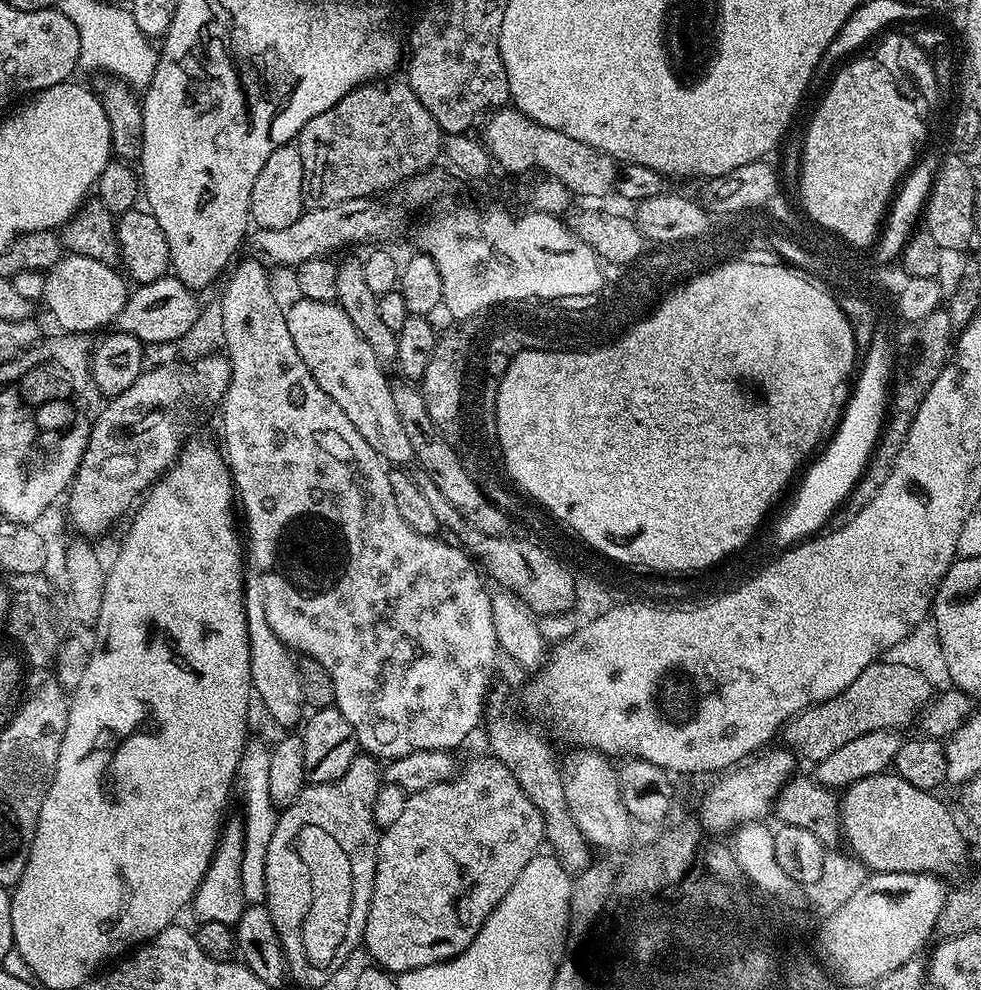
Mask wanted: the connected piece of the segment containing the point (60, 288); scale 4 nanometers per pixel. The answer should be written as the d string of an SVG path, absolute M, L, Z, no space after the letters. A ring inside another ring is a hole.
M71 254L65 255L53 268L48 269L44 278L42 304L52 311L60 327L57 329L85 334L96 334L99 328L107 329L118 318L118 314L122 314L130 291L125 277L119 271L116 273L116 270L111 264Z

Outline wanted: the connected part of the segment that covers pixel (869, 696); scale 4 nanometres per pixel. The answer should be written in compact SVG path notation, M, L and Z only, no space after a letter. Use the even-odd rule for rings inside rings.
M880 660L866 666L842 694L826 702L815 704L805 712L793 716L782 729L783 742L797 757L805 756L809 762L825 760L846 742L862 738L874 730L901 730L916 716L916 708L923 709L932 703L934 687L924 674L913 667L890 665Z

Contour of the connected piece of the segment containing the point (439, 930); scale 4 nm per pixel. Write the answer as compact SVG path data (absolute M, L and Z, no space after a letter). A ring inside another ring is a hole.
M491 754L480 756L477 760L472 760L459 774L453 775L450 780L443 780L437 784L426 786L426 790L418 790L411 793L405 802L405 809L398 819L398 822L389 828L383 829L380 837L380 845L376 851L376 873L374 874L374 886L372 887L372 901L370 910L366 918L366 930L362 941L363 947L368 947L368 952L373 956L375 963L384 971L393 974L418 970L422 966L434 966L447 960L453 960L456 956L466 951L474 942L474 938L480 933L480 927L490 918L490 914L506 898L506 894L522 870L541 851L544 839L544 820L534 802L526 798L522 786L514 778L511 770L504 765L501 760L497 760Z

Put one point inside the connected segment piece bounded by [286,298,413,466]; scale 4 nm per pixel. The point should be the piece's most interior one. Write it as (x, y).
(339, 359)

